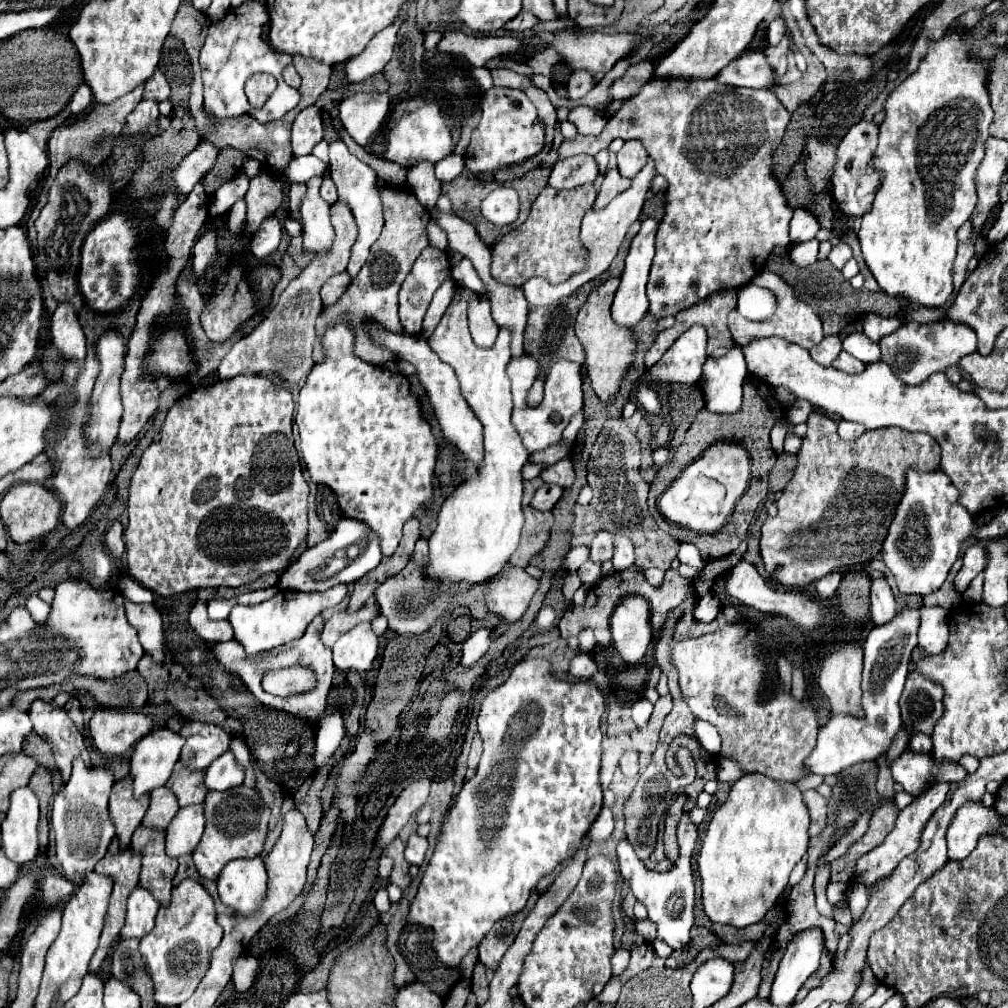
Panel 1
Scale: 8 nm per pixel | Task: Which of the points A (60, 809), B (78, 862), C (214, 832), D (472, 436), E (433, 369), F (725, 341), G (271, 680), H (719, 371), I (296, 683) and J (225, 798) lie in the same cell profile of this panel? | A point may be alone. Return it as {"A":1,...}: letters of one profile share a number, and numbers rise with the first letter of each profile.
{"A":1,"B":1,"C":2,"D":3,"E":3,"F":4,"G":5,"H":6,"I":5,"J":2}

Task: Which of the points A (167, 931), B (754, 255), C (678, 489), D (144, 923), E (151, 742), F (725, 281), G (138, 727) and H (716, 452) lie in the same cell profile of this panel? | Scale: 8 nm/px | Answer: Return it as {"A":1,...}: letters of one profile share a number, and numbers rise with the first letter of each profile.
{"A":1,"B":2,"C":3,"D":4,"E":5,"F":2,"G":6,"H":3}

